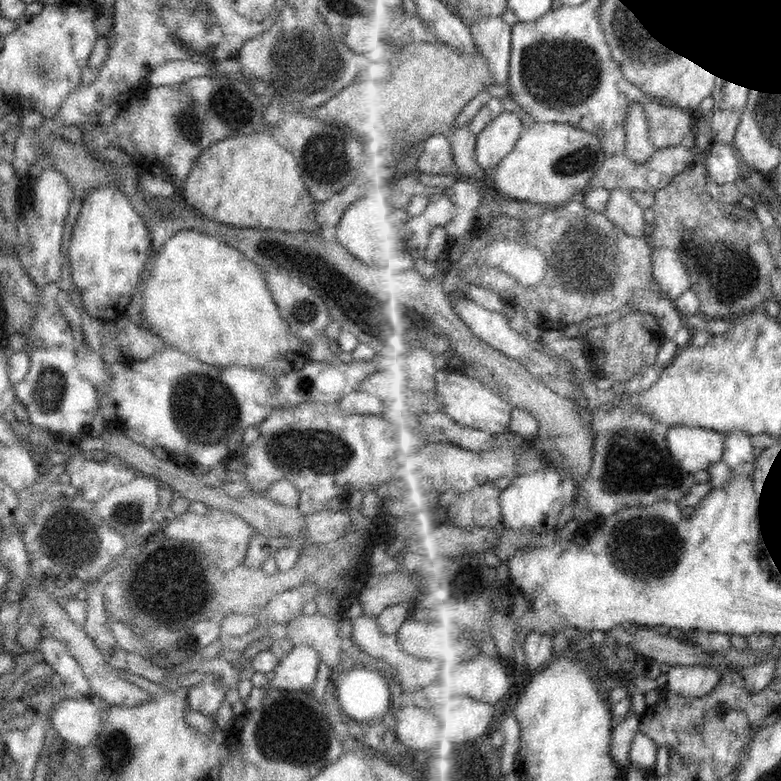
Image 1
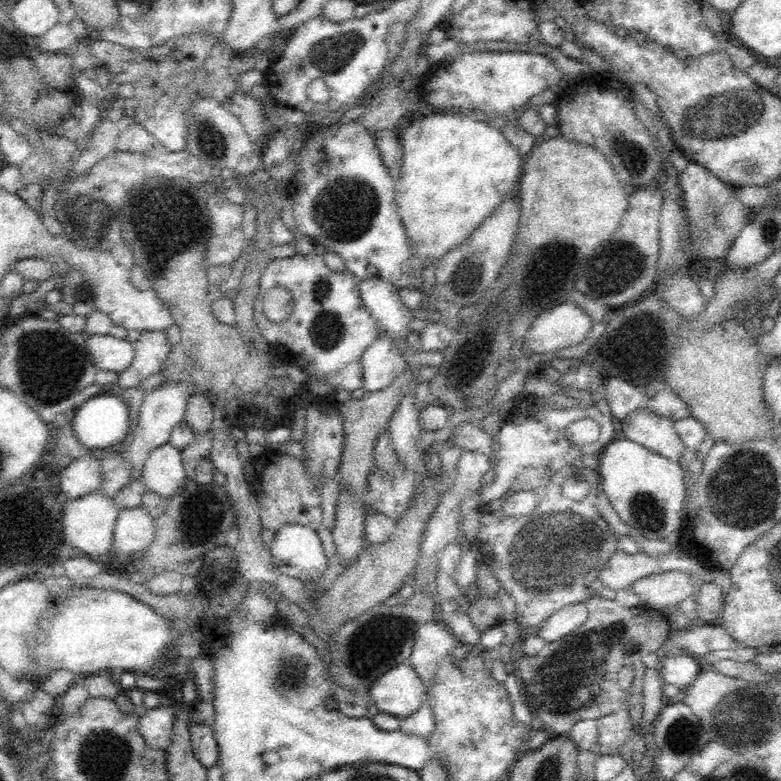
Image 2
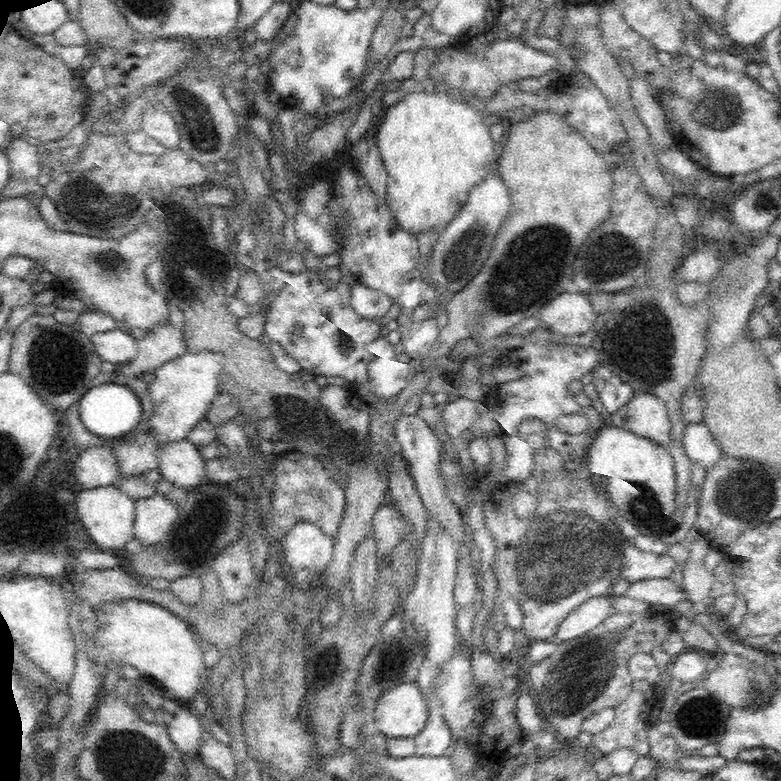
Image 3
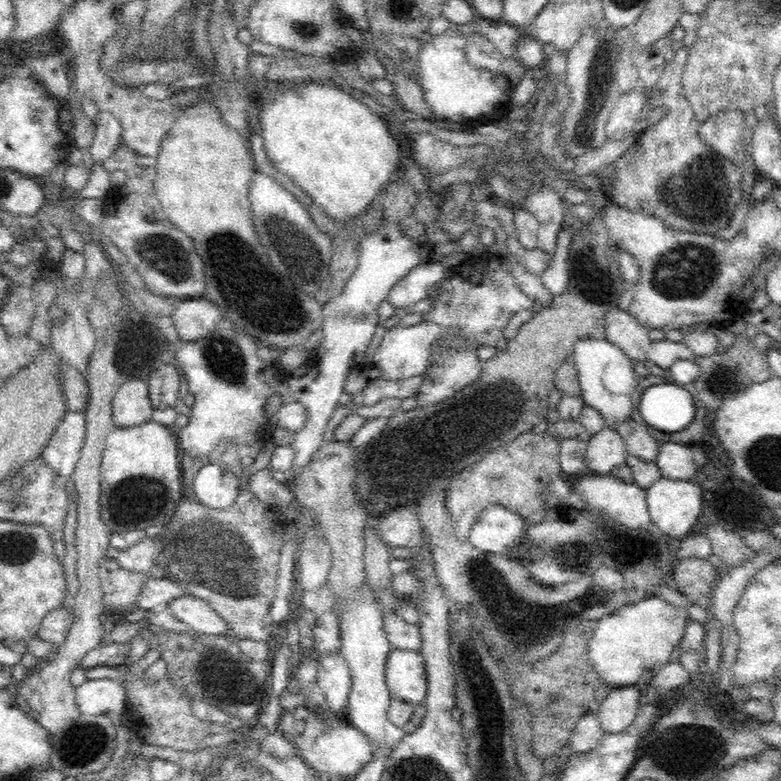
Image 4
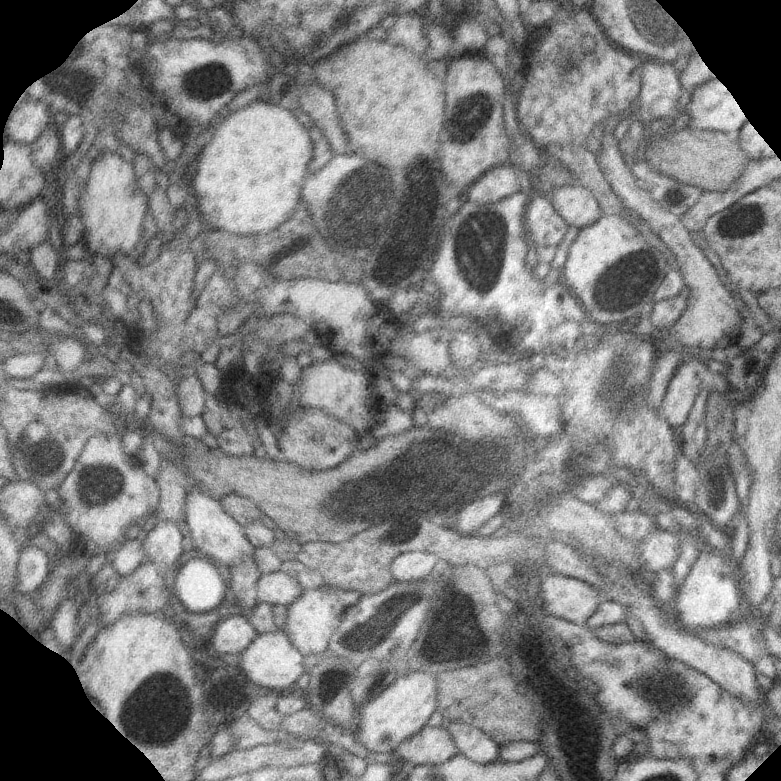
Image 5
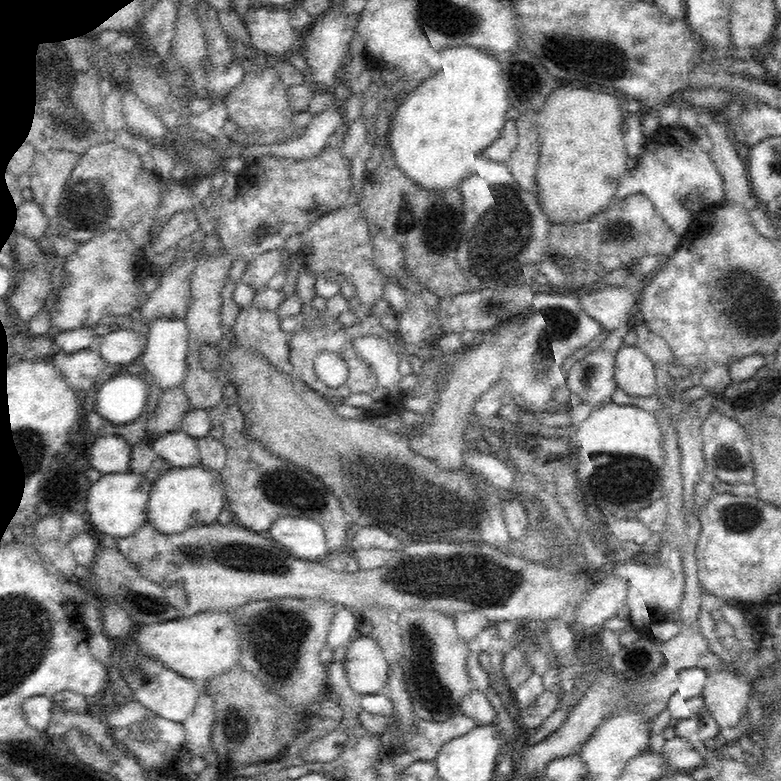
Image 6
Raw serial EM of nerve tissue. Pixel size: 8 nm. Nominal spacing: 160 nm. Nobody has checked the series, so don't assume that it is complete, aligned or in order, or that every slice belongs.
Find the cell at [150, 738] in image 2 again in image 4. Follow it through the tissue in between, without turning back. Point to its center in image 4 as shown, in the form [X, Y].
[616, 712]

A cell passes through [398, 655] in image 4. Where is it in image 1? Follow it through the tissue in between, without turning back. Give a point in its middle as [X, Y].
[694, 449]

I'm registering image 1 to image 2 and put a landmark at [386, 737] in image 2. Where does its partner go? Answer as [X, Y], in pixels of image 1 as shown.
[726, 472]

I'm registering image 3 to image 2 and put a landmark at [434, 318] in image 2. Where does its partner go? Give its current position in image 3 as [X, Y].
[427, 319]

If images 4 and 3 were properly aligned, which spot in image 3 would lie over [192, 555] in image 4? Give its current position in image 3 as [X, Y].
[587, 554]

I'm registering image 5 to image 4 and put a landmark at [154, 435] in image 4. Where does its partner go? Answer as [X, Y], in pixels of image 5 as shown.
[584, 252]

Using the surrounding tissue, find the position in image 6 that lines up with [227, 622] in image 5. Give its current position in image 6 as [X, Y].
[111, 448]

